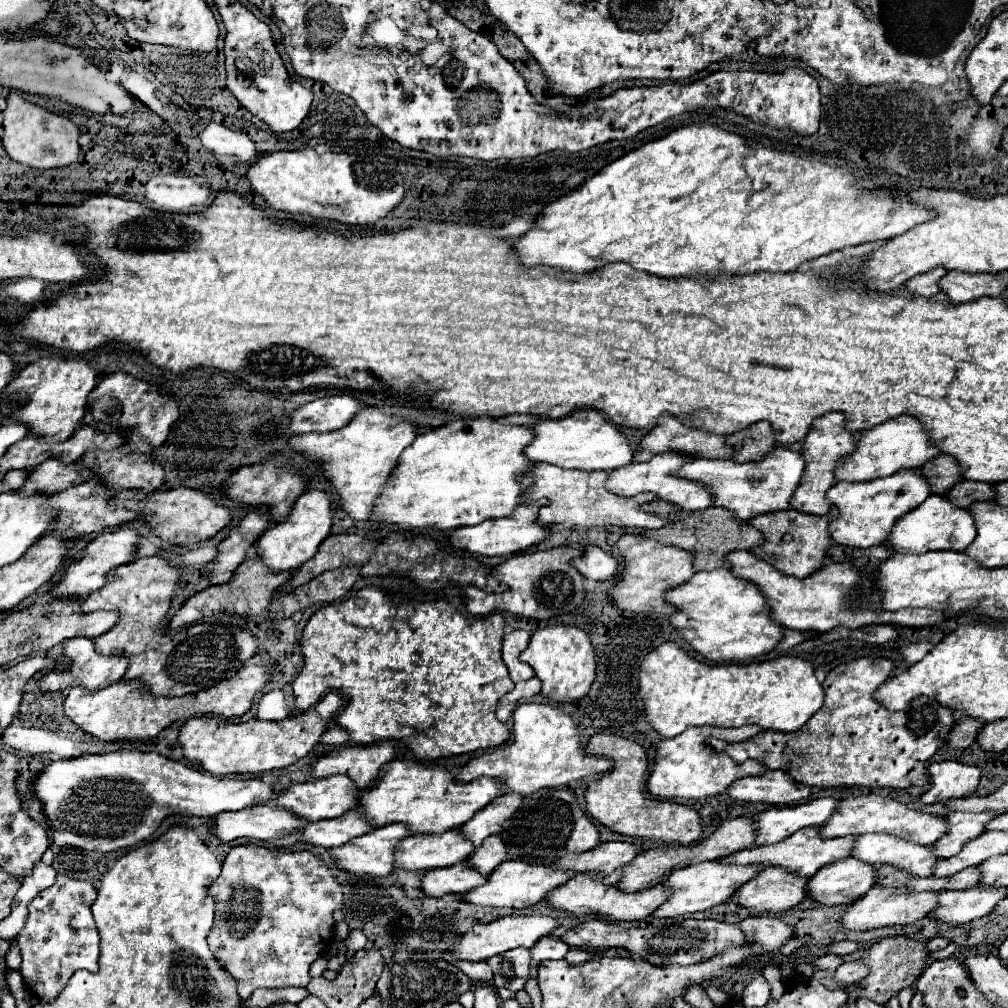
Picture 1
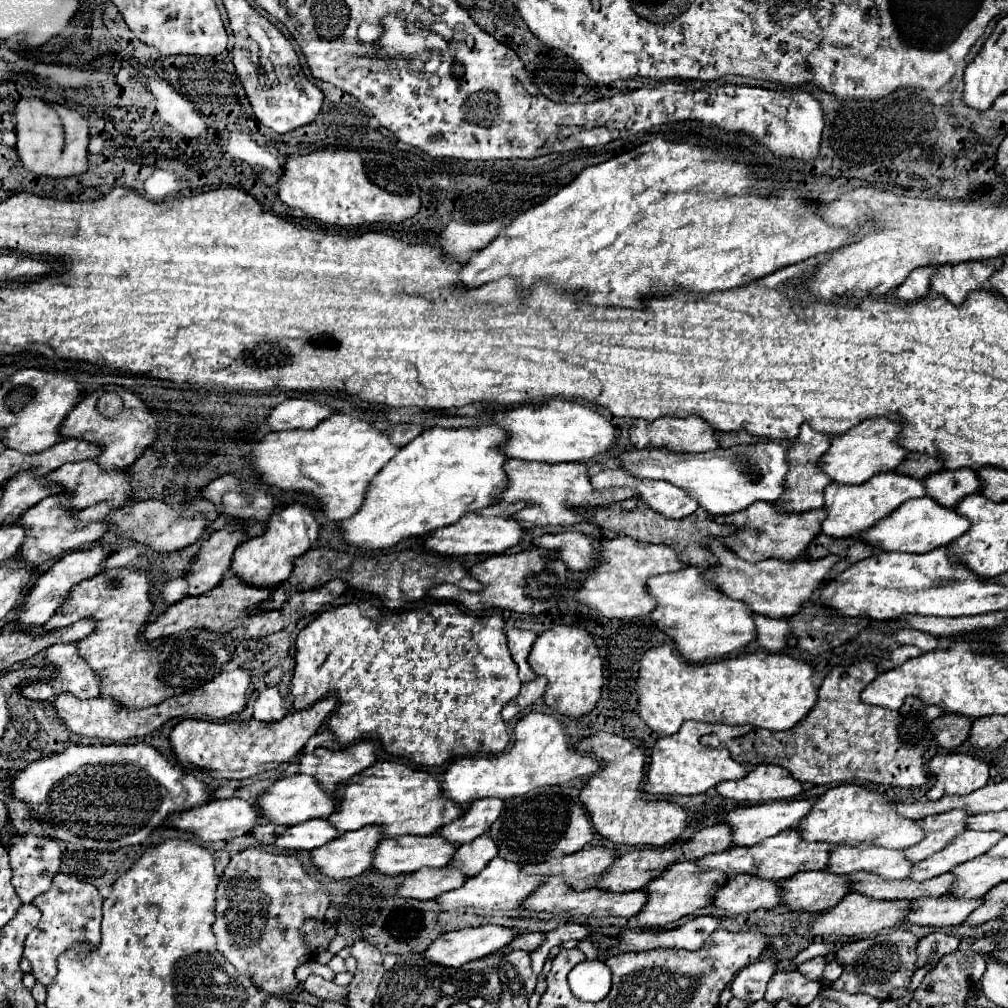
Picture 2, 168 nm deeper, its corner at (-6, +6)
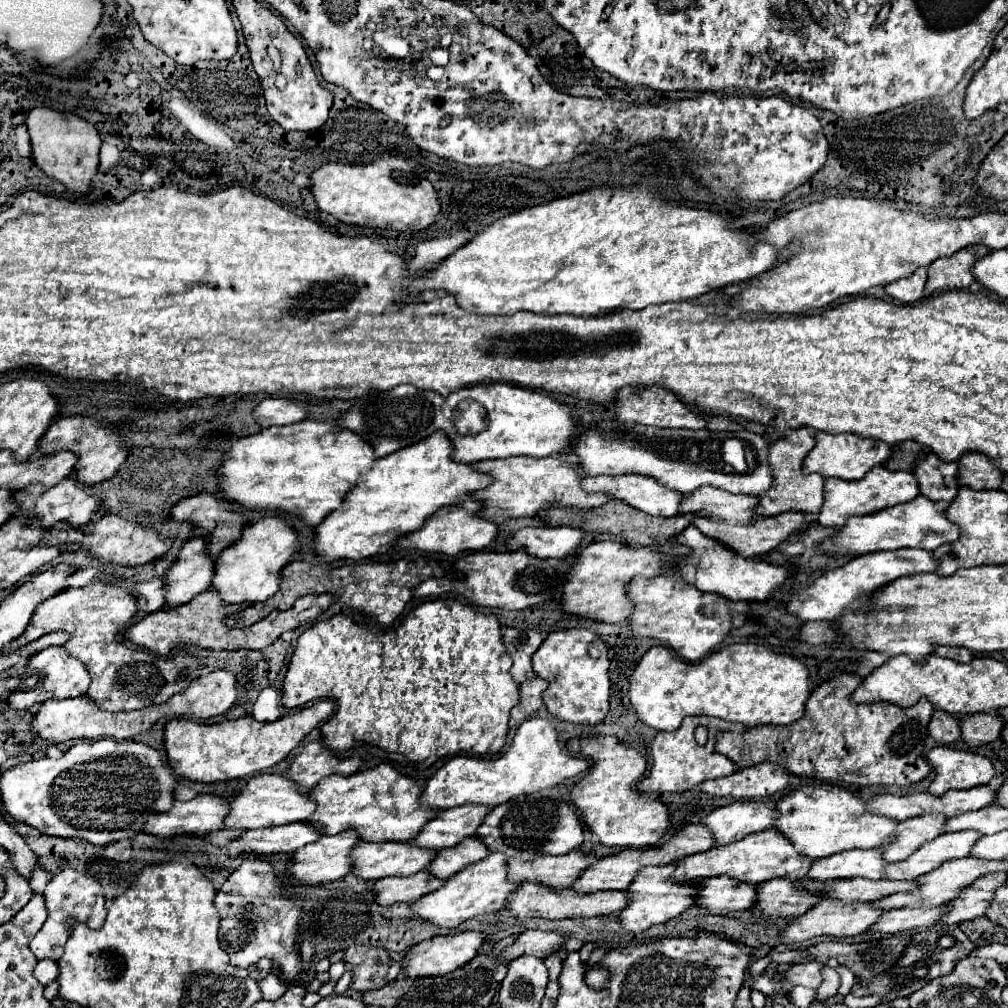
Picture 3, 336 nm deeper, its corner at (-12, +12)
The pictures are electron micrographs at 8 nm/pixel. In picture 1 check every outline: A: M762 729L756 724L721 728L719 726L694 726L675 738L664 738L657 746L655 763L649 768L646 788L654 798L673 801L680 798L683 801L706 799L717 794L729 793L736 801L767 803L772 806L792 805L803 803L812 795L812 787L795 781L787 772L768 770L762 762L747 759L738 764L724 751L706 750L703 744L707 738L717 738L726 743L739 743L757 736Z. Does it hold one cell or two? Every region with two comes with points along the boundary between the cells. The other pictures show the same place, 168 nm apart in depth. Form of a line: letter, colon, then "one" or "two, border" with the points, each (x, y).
A: two, border (768, 770), (759, 775), (741, 777), (725, 790)

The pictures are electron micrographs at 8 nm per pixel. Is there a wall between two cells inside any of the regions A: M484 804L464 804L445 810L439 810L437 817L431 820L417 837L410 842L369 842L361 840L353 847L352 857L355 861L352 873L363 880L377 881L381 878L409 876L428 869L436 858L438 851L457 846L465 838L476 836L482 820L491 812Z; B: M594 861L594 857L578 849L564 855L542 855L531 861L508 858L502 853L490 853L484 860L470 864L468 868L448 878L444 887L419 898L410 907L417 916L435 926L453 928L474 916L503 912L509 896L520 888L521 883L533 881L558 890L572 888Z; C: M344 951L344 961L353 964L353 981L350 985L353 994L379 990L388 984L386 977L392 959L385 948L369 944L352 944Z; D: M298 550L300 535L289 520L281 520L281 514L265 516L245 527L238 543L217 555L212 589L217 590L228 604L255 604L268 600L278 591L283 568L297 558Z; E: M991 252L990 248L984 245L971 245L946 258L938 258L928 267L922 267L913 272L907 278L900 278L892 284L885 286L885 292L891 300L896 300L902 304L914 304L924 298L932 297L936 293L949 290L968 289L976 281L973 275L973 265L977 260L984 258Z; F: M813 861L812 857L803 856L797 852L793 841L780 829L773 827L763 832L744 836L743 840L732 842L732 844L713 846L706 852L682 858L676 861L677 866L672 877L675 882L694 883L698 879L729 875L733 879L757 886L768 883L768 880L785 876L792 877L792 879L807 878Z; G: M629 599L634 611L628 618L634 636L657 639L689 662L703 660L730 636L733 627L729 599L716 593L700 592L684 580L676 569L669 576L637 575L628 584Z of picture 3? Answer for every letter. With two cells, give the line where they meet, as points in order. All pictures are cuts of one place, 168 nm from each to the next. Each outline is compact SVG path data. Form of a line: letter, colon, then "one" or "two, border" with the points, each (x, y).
A: two, border (409, 842), (423, 847), (437, 851)
B: two, border (509, 858), (507, 860), (507, 875), (512, 880), (520, 883)
C: one
D: one
E: two, border (928, 267), (927, 281), (923, 289), (925, 297)
F: one
G: one

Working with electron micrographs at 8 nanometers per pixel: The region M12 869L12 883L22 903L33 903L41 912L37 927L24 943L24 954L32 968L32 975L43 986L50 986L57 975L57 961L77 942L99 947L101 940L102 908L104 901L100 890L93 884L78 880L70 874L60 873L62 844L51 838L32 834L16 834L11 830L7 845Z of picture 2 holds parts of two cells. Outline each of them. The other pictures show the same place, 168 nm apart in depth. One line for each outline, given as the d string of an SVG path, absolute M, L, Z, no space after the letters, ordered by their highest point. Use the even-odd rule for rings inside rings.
M11 830L10 845L7 845L12 869L12 883L22 903L33 903L33 899L43 894L51 886L53 877L60 871L62 844L51 838L32 834L16 834Z
M60 872L53 877L49 889L33 899L33 905L37 906L41 912L41 919L37 927L27 935L23 957L30 962L32 975L43 986L50 986L51 981L57 975L58 958L71 946L83 941L92 948L99 947L102 922L101 904L104 899L100 890L93 884Z

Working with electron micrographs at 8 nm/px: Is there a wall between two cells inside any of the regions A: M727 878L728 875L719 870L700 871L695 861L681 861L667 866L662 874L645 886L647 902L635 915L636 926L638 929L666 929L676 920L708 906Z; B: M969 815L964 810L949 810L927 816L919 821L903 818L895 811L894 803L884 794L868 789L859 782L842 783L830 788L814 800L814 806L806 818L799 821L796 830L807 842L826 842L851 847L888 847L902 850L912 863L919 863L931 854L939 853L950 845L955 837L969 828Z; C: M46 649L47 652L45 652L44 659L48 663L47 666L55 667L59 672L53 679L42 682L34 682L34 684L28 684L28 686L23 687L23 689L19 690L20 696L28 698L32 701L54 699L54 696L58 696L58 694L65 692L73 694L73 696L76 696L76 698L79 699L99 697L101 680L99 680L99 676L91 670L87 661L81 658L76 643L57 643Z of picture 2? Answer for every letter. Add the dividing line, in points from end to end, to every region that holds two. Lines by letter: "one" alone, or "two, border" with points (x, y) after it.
A: one
B: two, border (918, 821), (918, 825), (923, 832), (922, 837), (913, 845), (901, 849)
C: one

